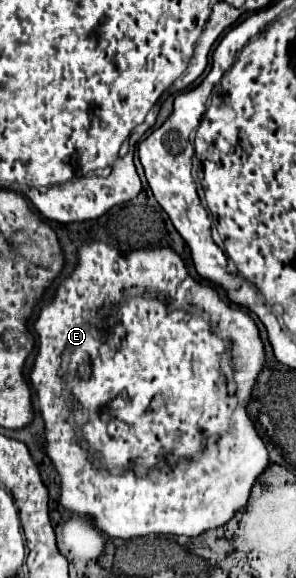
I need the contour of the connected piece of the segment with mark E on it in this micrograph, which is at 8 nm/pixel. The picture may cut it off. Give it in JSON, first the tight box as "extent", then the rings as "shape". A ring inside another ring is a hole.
{"extent":[29,240,269,540],"shape":[[[91,240],[79,246],[77,264],[73,272],[59,282],[53,300],[49,300],[47,304],[43,302],[39,318],[35,320],[33,328],[37,332],[39,352],[35,356],[29,378],[37,392],[37,408],[45,422],[47,456],[51,458],[61,478],[59,500],[57,500],[59,506],[63,506],[69,514],[89,518],[91,524],[103,534],[107,534],[109,538],[121,538],[121,540],[141,538],[149,534],[173,534],[173,536],[195,538],[207,530],[227,524],[237,512],[247,510],[253,484],[269,468],[269,450],[263,438],[257,434],[255,422],[247,414],[247,402],[251,402],[251,390],[257,382],[259,370],[263,370],[265,366],[265,348],[263,348],[263,340],[259,336],[257,324],[247,312],[243,312],[241,306],[235,308],[233,304],[223,300],[211,284],[197,282],[193,276],[189,276],[181,256],[171,248],[141,248],[131,252],[119,252],[115,246],[109,246],[99,240]],[[233,356],[239,356],[239,366],[247,374],[235,374]],[[69,414],[73,416],[75,426],[67,422]],[[137,462],[149,462],[151,474],[147,474],[145,478],[137,478],[133,474],[133,468],[137,466]]]}

